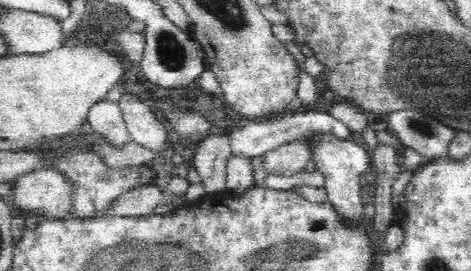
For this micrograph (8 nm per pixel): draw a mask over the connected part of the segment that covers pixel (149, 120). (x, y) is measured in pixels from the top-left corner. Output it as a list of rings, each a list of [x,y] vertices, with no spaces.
[[[126,93],[117,104],[124,126],[132,140],[140,145],[158,150],[158,153],[163,153],[168,149],[168,145],[165,145],[166,129],[156,119],[155,111],[147,102],[134,93]]]

